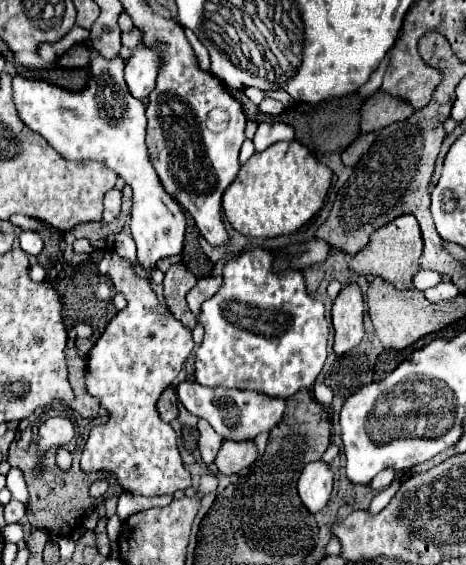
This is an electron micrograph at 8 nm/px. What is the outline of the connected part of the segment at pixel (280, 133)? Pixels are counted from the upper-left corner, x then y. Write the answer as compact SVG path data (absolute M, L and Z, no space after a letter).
M262 122L258 124L258 130L252 138L256 152L266 150L268 146L272 146L274 142L282 142L282 140L294 140L294 128L282 122Z

